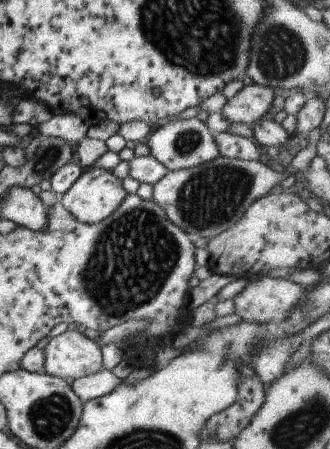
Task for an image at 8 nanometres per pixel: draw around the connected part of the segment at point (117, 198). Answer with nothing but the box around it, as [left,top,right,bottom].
[58,167,126,224]

